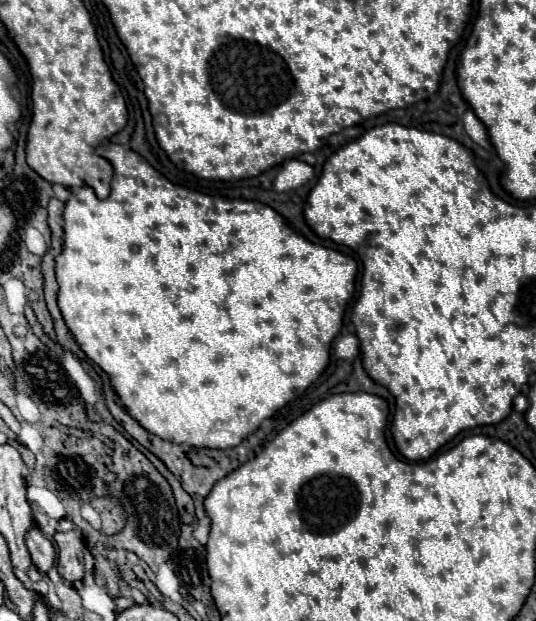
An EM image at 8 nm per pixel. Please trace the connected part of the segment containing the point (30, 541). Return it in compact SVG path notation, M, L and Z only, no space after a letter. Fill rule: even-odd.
M32 526L26 532L26 546L30 550L30 556L32 556L32 562L36 564L36 568L42 574L46 574L52 568L54 558L56 558L52 542L48 538L44 538L44 534L36 526Z

